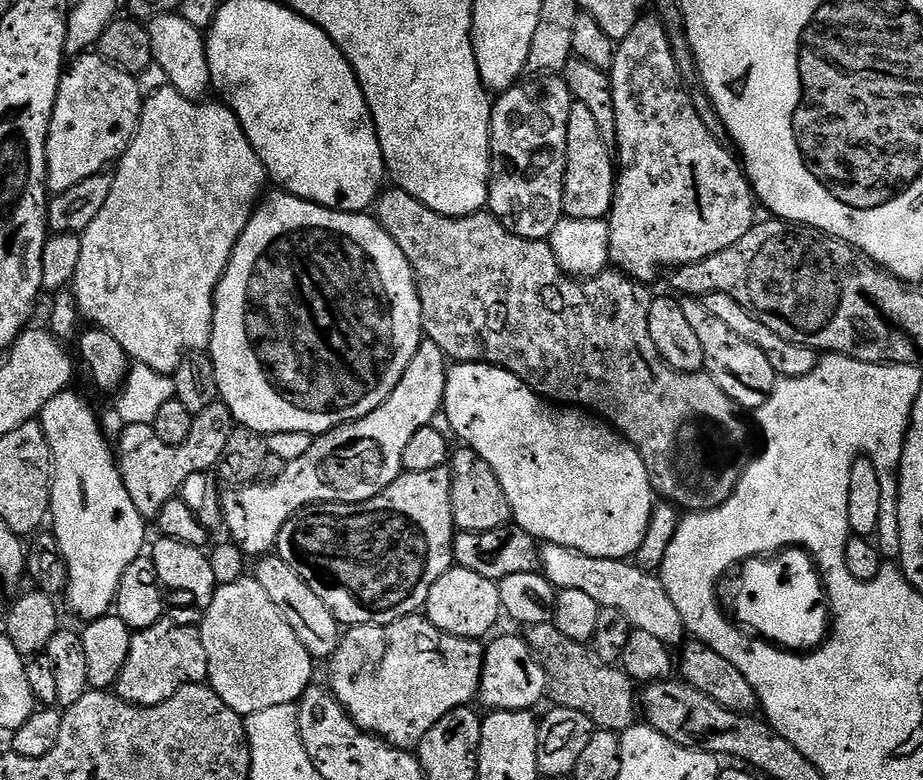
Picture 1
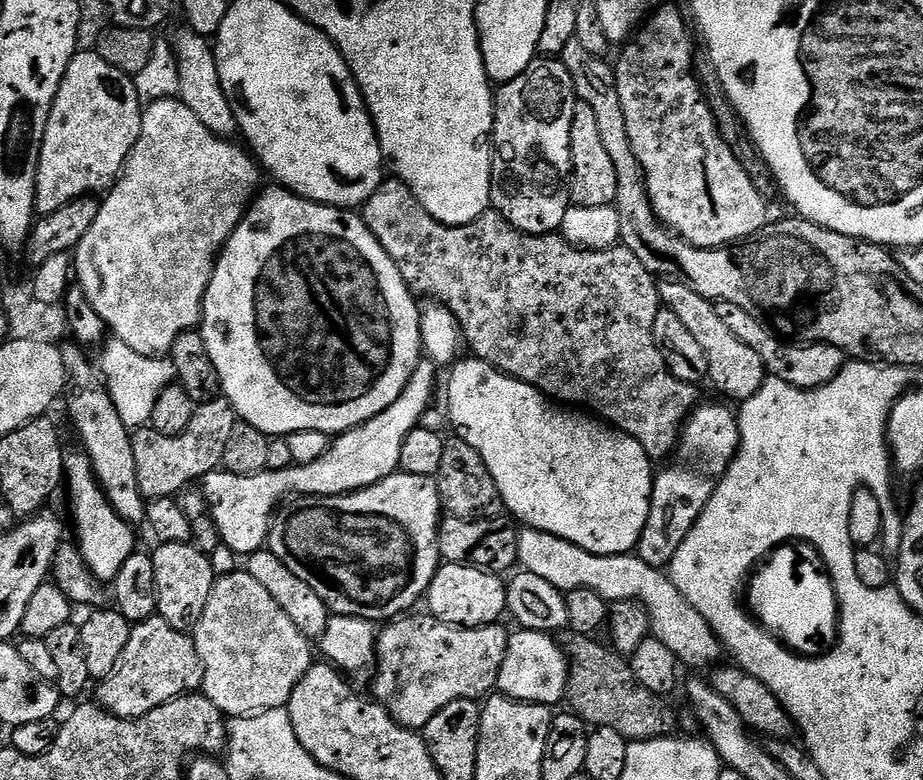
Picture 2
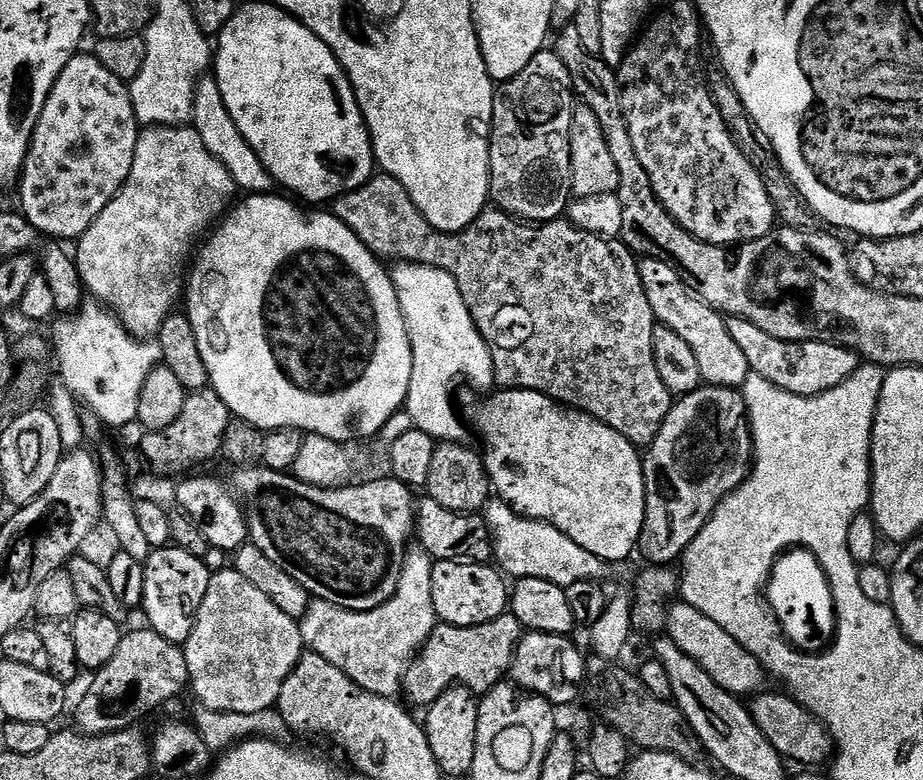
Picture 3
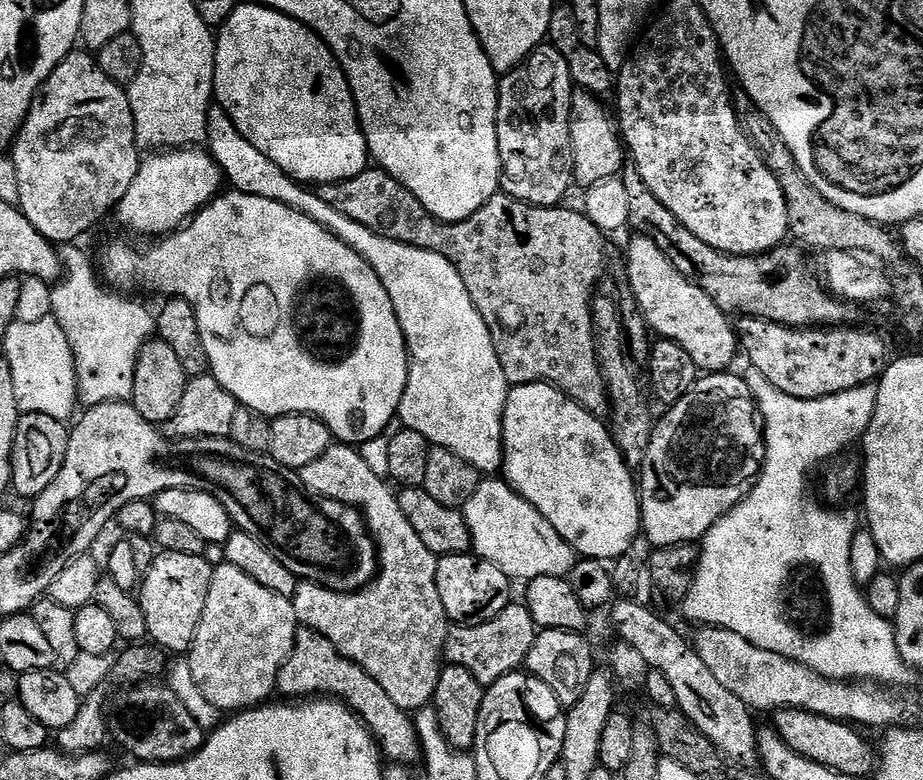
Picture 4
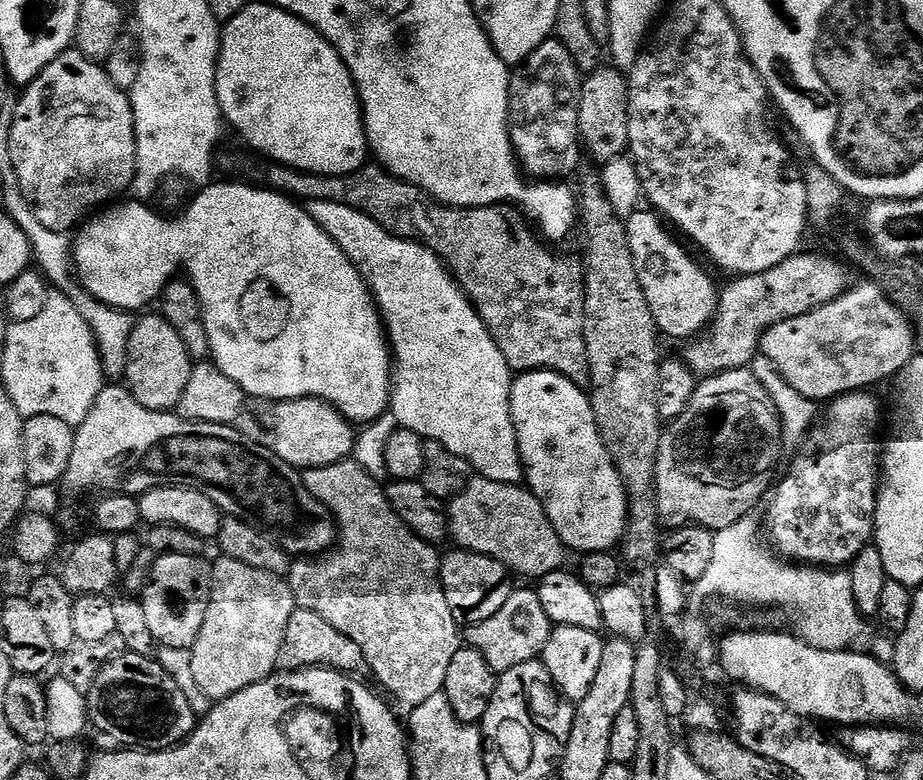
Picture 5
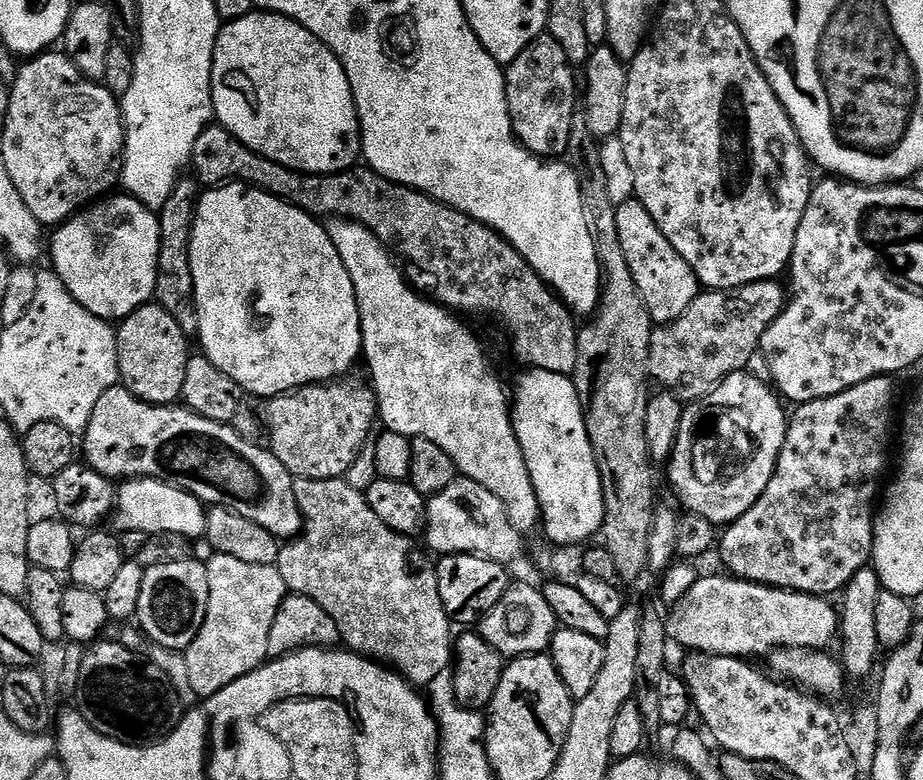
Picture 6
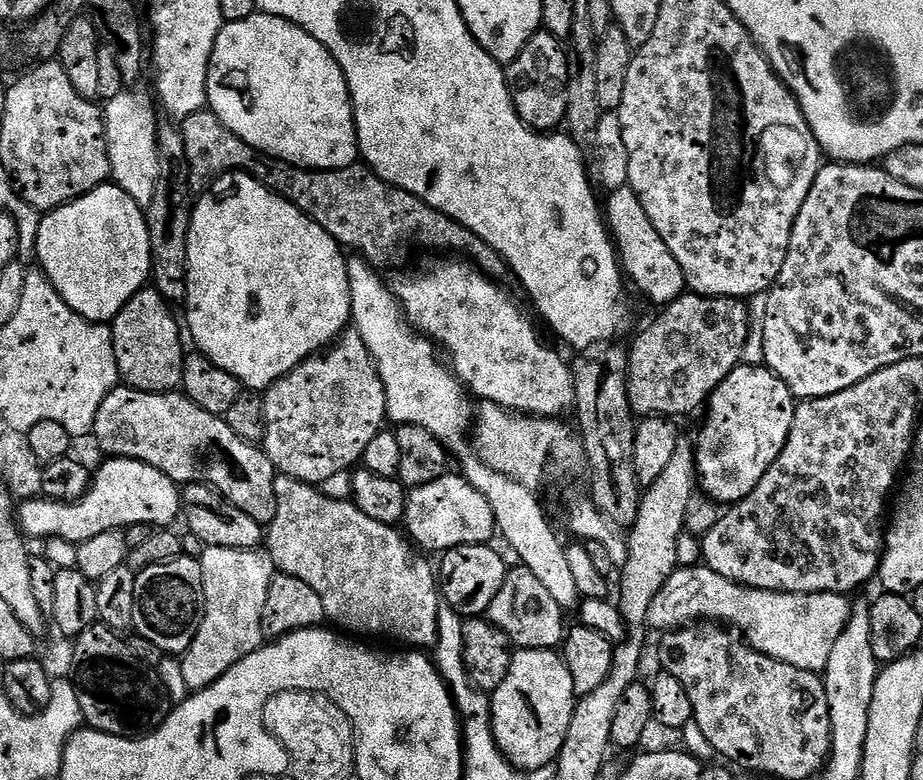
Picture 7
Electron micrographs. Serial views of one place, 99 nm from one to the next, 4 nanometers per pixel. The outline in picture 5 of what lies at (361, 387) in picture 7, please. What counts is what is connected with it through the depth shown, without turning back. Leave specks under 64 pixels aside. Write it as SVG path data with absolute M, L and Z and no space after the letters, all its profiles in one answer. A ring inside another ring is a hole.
M277 400L265 408L268 409L259 413L260 422L270 444L272 440L271 455L281 465L289 464L297 470L321 468L339 464L353 455L353 425L331 404L323 400Z

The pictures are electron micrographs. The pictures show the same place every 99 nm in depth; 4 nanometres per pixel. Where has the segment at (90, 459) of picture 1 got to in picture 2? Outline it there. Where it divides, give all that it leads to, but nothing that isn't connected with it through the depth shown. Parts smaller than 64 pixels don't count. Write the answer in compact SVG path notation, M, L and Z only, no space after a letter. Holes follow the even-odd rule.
M69 451L64 457L68 500L72 503L72 524L76 527L74 540L80 549L81 558L96 580L111 582L115 580L118 570L122 570L122 562L126 562L126 558L137 551L136 536L132 533L135 531L133 525L127 524L110 506L87 456L83 451L75 451Z

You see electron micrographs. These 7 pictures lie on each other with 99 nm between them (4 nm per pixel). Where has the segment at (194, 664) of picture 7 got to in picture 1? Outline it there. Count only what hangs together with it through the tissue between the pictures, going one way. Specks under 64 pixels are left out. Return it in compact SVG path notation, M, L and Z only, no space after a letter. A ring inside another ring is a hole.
M245 578L238 582L219 585L208 608L203 609L198 624L202 646L206 646L208 659L207 683L239 716L248 717L272 706L296 704L300 695L313 683L312 664L314 657L298 642L298 634L290 630L290 622L282 618L278 606L270 602L266 590L255 578Z

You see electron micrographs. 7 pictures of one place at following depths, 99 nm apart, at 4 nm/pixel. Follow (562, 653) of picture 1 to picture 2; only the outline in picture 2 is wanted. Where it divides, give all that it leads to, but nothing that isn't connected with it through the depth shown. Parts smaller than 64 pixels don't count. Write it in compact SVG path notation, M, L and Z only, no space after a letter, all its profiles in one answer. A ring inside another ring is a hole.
M569 631L568 648L566 644L566 657L568 659L568 690L566 704L571 711L584 721L585 725L597 728L613 728L618 734L625 736L629 742L633 740L657 740L665 735L668 728L668 712L664 709L665 701L659 696L650 694L646 686L637 684L632 673L631 663L621 653L611 647L599 644L599 639L590 636L580 636L576 632Z

